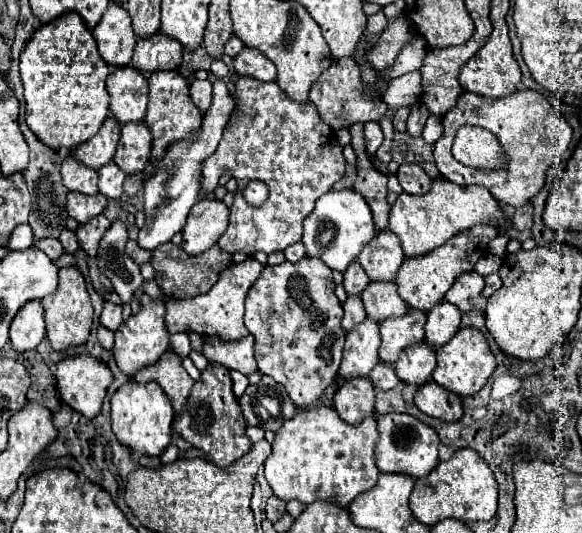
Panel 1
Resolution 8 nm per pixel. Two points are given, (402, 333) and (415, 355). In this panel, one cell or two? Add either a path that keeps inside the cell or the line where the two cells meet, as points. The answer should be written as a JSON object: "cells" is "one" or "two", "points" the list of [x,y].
{"cells":"two","points":[[393,365],[396,363],[396,360],[398,360],[399,355],[402,353],[402,350],[408,349],[408,346],[416,345],[416,342],[425,341]]}

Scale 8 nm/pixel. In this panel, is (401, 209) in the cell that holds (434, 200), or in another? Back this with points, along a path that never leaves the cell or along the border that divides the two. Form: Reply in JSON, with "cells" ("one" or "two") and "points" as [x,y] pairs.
{"cells":"one","points":[[410,208]]}

